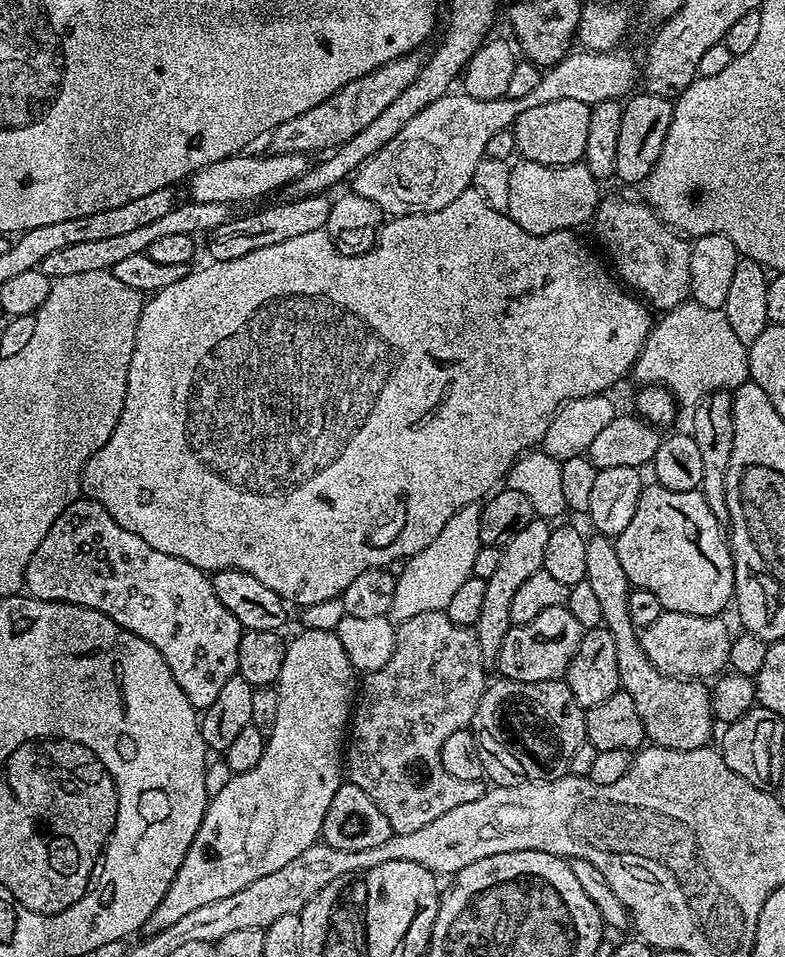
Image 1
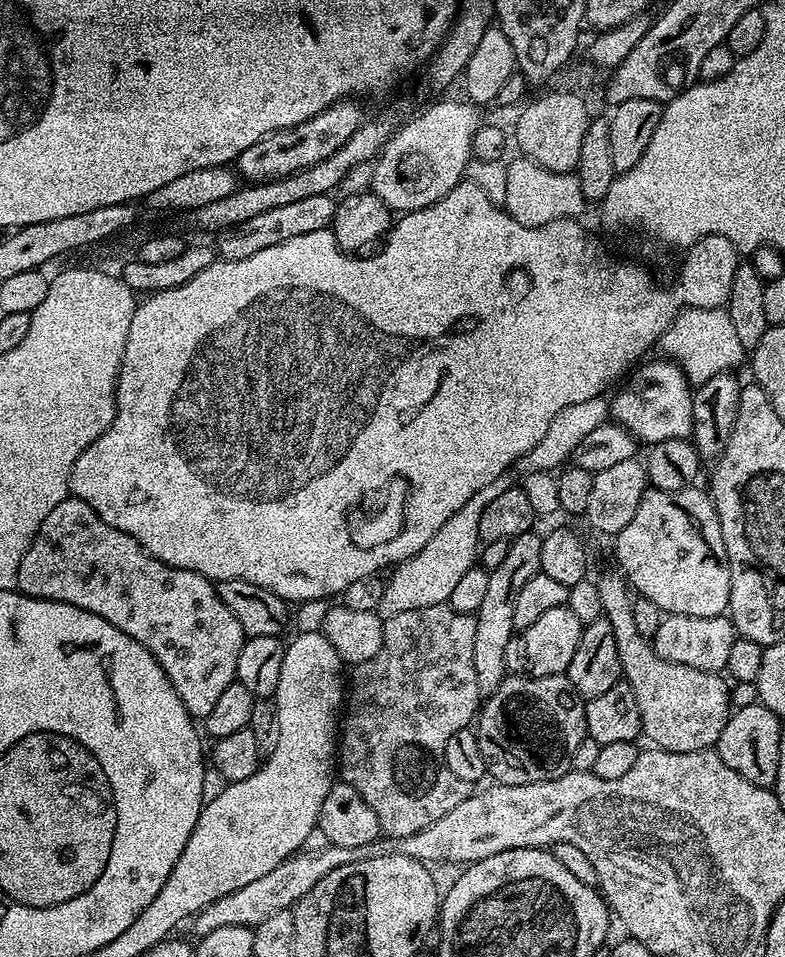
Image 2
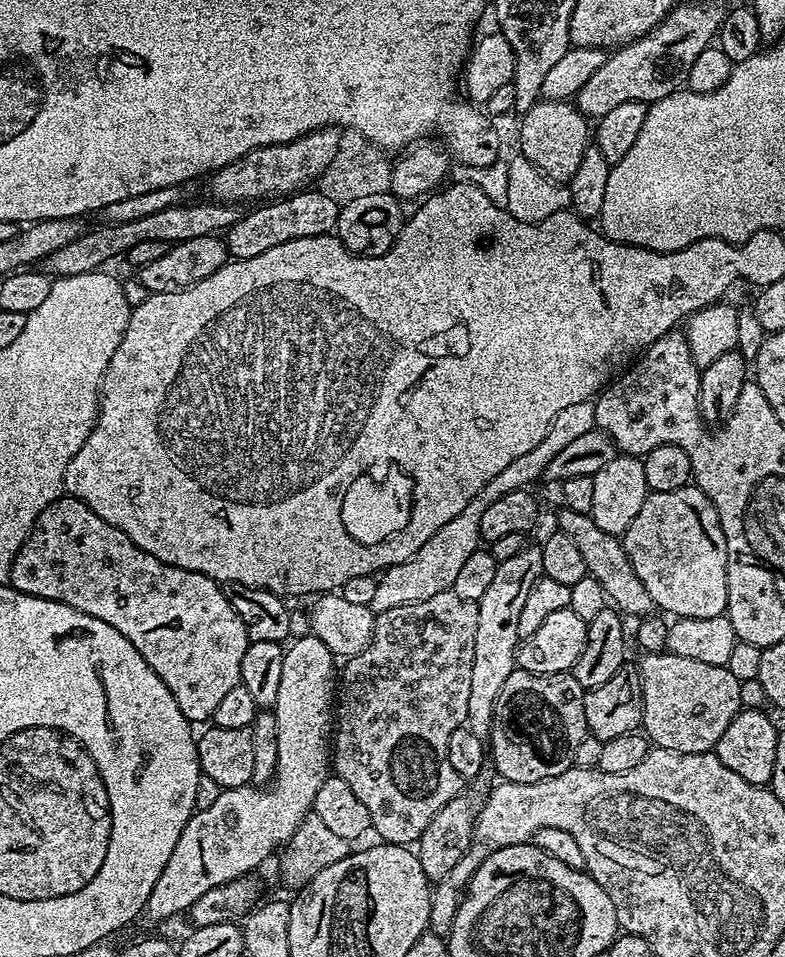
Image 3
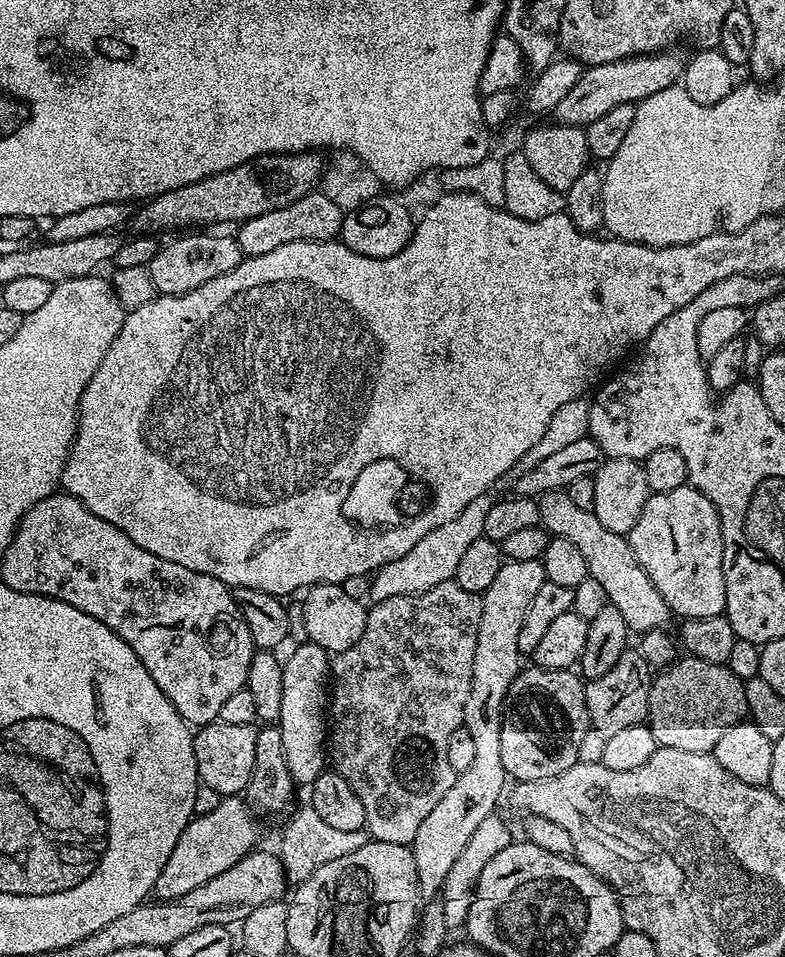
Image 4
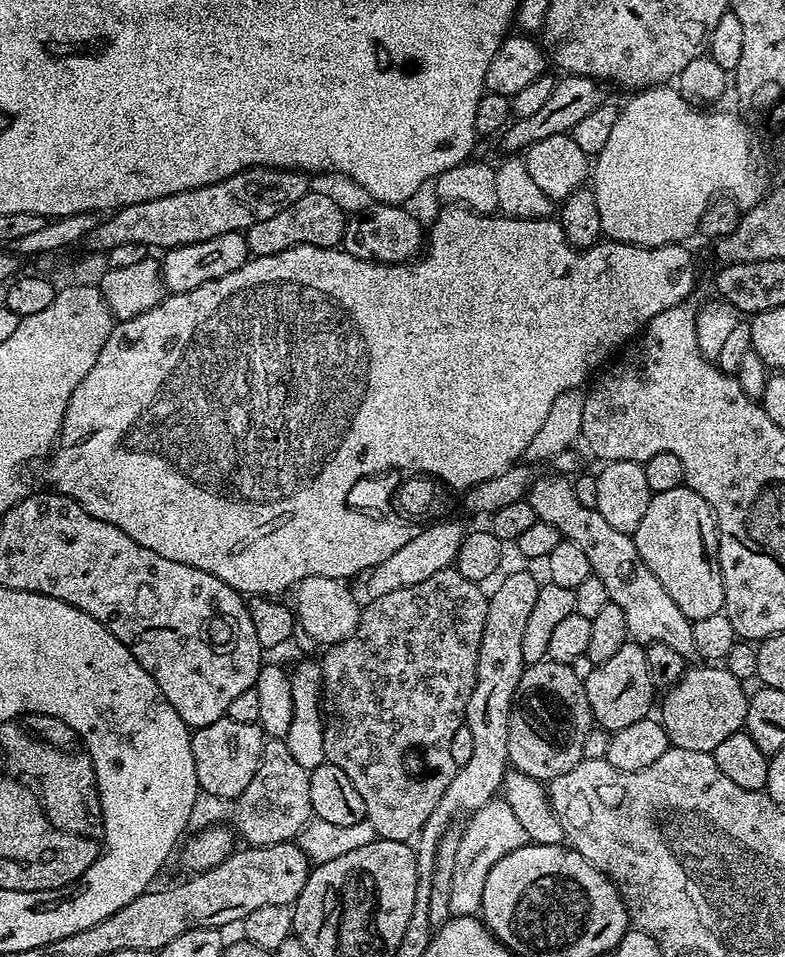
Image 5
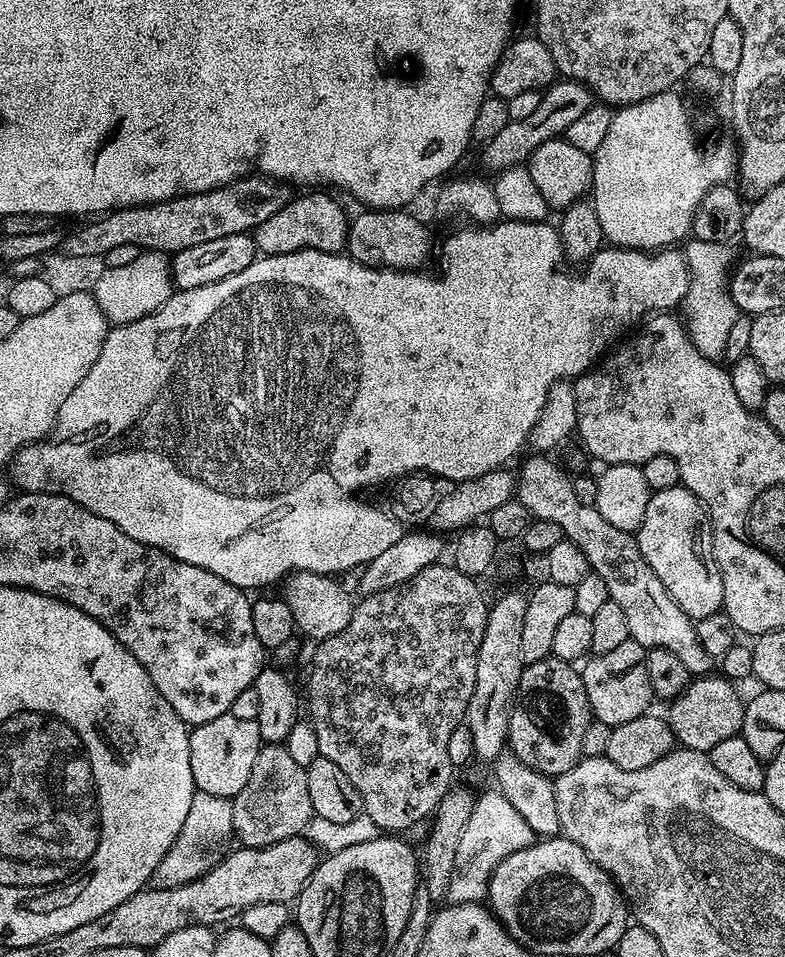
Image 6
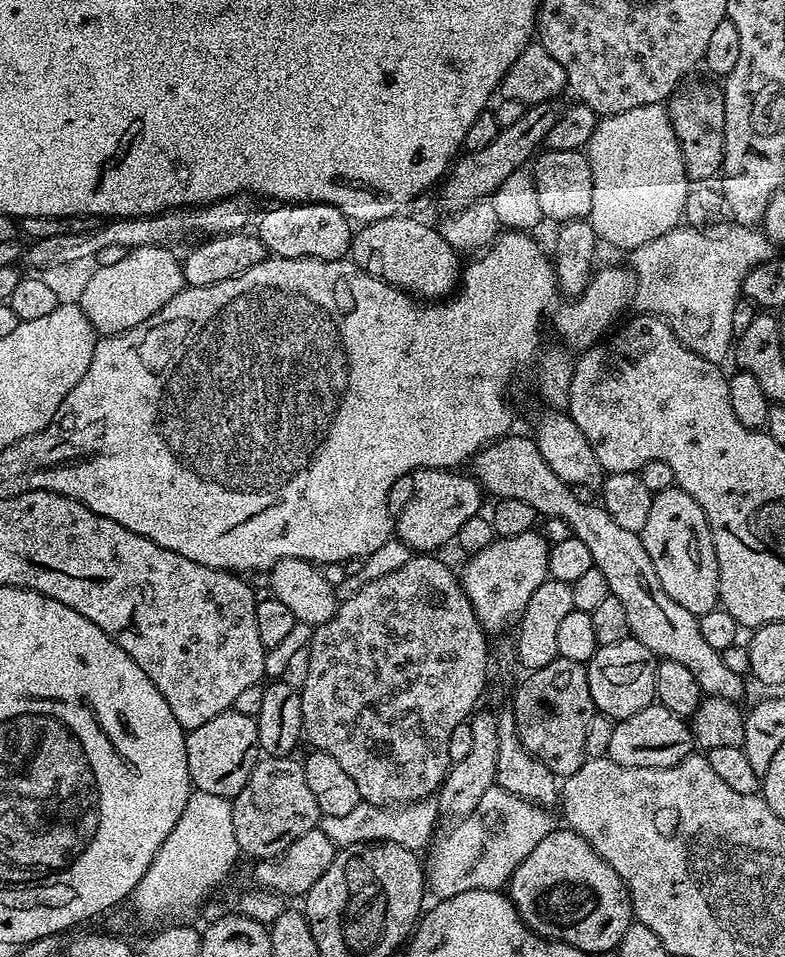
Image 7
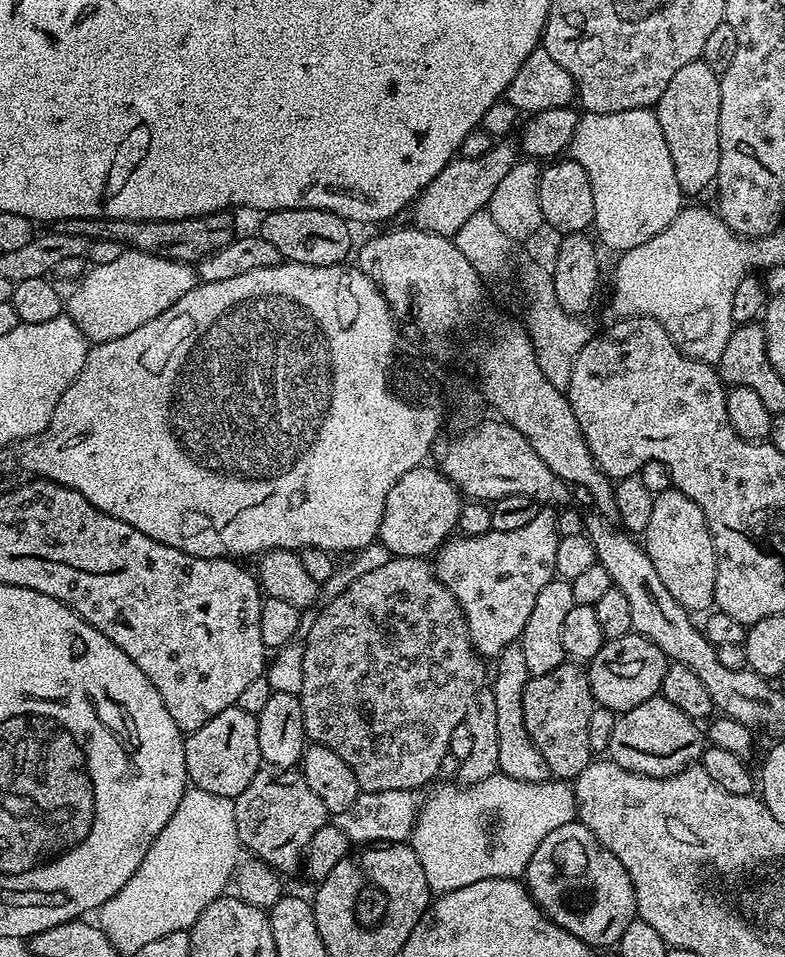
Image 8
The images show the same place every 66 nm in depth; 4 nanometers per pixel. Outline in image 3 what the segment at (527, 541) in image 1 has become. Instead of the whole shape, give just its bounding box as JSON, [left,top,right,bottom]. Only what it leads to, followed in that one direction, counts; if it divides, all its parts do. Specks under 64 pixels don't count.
[466,546,544,737]

